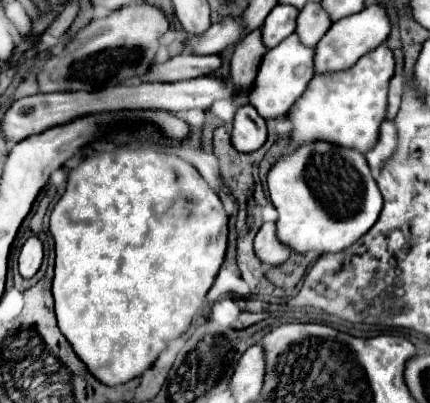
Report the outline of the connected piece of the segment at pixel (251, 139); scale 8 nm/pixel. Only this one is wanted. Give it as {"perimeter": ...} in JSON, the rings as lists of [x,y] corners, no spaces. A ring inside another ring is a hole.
{"perimeter":[[[240,106],[234,118],[232,142],[238,152],[254,152],[266,142],[266,120],[254,106]]]}

